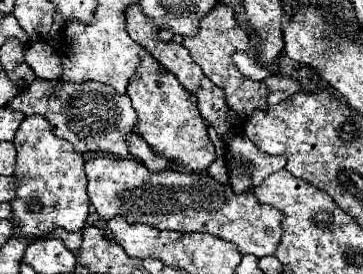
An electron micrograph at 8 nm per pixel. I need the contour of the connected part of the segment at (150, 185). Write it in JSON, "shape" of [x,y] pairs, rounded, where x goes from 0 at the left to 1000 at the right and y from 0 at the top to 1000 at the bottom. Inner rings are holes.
{"shape":[[[311,566],[256,573],[234,595],[240,697],[267,785],[289,807],[339,792],[355,814],[405,814],[427,836],[482,836],[510,850],[581,850],[653,894],[664,931],[752,931],[774,880],[780,777],[702,726],[691,697],[647,712],[631,675],[598,668],[570,631],[444,624],[416,631],[377,580]]]}

